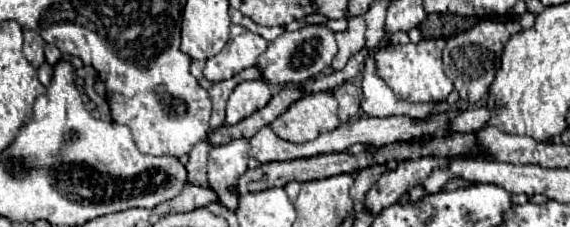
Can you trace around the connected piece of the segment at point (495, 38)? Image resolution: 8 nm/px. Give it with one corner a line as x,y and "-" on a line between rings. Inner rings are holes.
480,21
472,29
448,39
444,55
442,55
444,71
452,79
454,89
460,93
460,99
478,103
480,99
486,97
496,77
496,71
500,69
500,57
502,57
504,45
518,31
522,31
518,21

